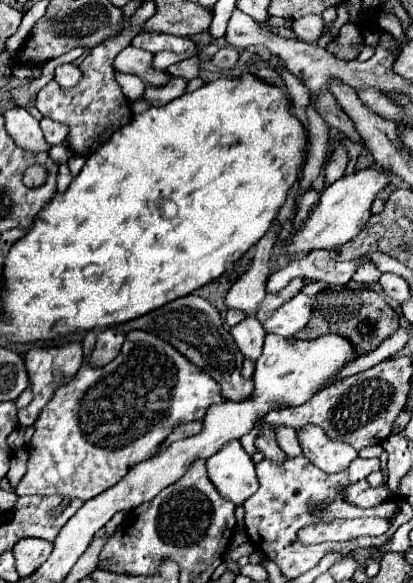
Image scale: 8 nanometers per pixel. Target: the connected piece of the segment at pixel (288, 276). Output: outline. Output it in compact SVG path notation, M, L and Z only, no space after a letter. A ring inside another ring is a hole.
M311 250L303 258L291 260L285 268L271 274L267 282L267 294L281 292L293 278L309 278L309 280L323 280L329 284L345 284L351 280L353 272L357 270L359 260L351 262L335 262L329 258L329 250Z

